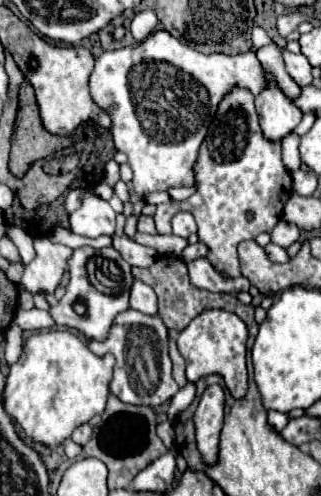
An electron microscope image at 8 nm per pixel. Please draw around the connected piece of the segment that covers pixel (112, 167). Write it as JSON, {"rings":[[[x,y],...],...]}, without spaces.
{"rings":[[[114,159],[108,161],[105,166],[104,180],[112,188],[114,188],[114,185],[120,180],[120,166]]]}

